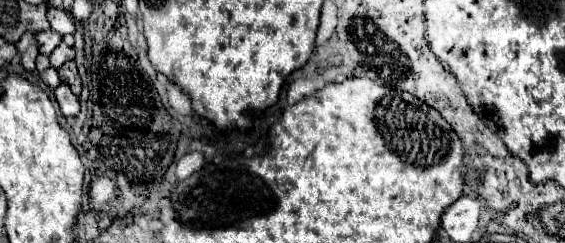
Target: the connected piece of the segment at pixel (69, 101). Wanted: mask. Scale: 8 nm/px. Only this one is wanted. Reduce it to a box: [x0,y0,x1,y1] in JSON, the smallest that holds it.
[55,82,79,116]

